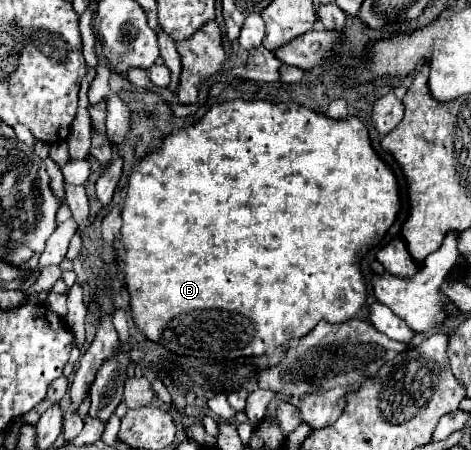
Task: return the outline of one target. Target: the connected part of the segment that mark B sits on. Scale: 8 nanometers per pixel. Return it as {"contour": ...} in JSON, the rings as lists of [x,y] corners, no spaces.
{"contour":[[[229,100],[213,104],[197,124],[185,126],[177,134],[165,136],[155,150],[151,150],[141,162],[131,168],[127,180],[127,196],[121,210],[121,236],[115,238],[113,250],[117,258],[123,254],[123,280],[129,290],[133,322],[137,330],[141,330],[151,342],[179,356],[219,360],[261,356],[269,348],[305,336],[317,326],[319,320],[337,324],[353,318],[361,310],[367,294],[363,274],[357,266],[357,260],[363,256],[363,252],[367,252],[361,248],[371,248],[379,244],[397,218],[397,212],[399,188],[395,174],[371,148],[367,128],[359,118],[353,116],[345,120],[331,120],[299,104],[273,104],[267,100]]]}

